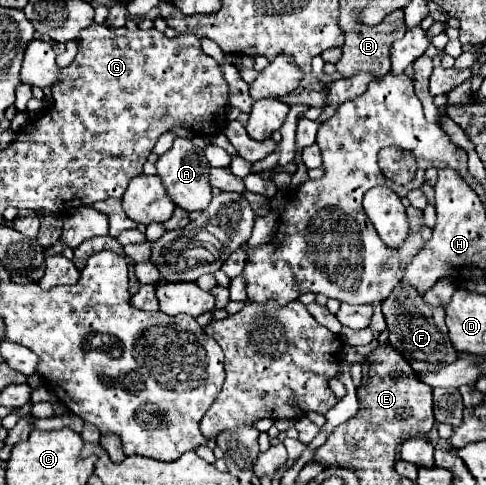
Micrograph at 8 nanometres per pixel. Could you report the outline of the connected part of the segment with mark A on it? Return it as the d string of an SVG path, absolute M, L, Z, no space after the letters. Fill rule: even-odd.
M176 138L172 150L168 150L166 154L160 156L160 160L156 162L158 168L158 176L162 178L162 184L166 188L166 194L170 194L172 202L176 206L180 206L186 212L194 212L194 210L204 210L210 200L212 200L212 186L208 182L208 172L210 172L210 164L204 156L204 152L194 146L190 140L184 138Z

